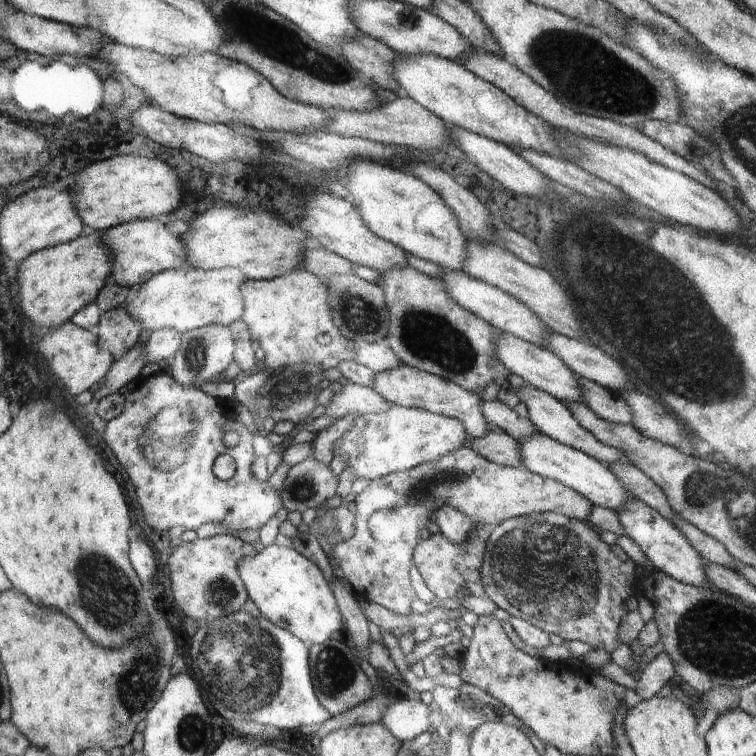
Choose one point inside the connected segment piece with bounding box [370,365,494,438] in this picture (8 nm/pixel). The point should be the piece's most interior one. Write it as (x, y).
(407, 386)

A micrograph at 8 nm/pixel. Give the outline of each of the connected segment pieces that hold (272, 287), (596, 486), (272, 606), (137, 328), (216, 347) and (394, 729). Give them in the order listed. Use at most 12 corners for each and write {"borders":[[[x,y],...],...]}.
{"borders":[[[301,268],[248,279],[241,321],[265,357],[235,385],[249,406],[278,368],[356,358],[327,286]],[[540,432],[524,468],[618,512],[634,494],[610,468]],[[288,546],[240,564],[248,597],[304,643],[342,614],[314,561]],[[122,307],[103,314],[99,346],[114,358],[135,347],[143,332]],[[214,324],[181,336],[167,372],[200,388],[234,358],[234,338]],[[408,695],[387,705],[380,723],[401,743],[431,725],[428,707]]]}

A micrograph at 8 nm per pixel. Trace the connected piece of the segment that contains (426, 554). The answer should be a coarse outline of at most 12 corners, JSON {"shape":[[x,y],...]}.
{"shape":[[480,528],[462,546],[441,533],[420,540],[415,563],[437,602],[468,584],[485,597]]}

